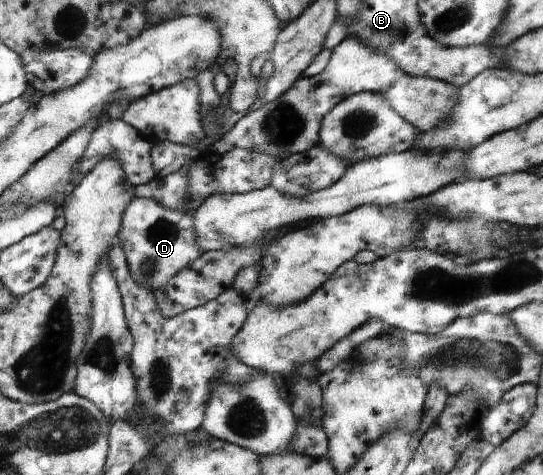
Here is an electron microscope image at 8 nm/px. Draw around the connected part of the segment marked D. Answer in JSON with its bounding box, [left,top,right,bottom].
[116,197,204,293]

